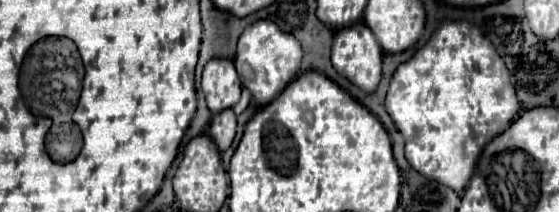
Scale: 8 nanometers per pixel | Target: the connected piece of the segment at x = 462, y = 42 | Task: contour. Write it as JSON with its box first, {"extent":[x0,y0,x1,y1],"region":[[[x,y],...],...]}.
{"extent":[385,21,521,193],"region":[[[457,21],[443,23],[407,63],[397,67],[391,77],[385,109],[405,139],[405,157],[411,167],[423,177],[435,179],[455,193],[461,193],[473,175],[483,147],[519,117],[521,103],[509,85],[509,71],[491,41],[475,25]]]}

